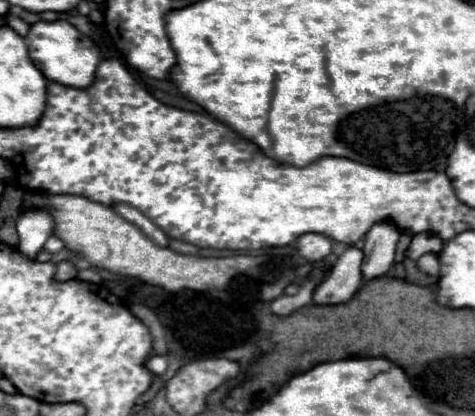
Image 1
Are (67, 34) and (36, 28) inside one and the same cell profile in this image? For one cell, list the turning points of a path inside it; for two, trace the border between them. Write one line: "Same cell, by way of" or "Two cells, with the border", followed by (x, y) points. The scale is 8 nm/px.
Same cell, by way of (52, 31)

